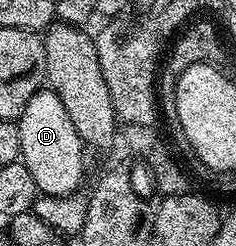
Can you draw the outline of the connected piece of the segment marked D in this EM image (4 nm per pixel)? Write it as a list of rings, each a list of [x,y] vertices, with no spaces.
[[[50,88],[39,90],[25,112],[17,119],[21,132],[21,161],[37,184],[39,194],[49,198],[66,198],[74,195],[83,182],[83,152],[85,145],[65,112],[61,99]]]

